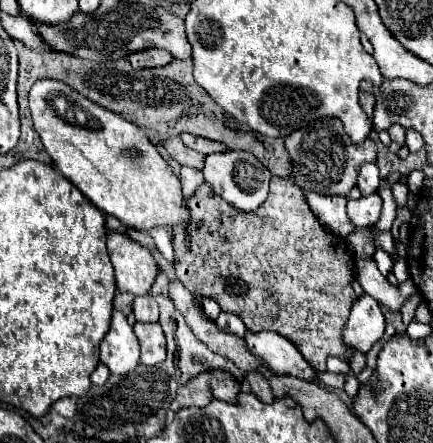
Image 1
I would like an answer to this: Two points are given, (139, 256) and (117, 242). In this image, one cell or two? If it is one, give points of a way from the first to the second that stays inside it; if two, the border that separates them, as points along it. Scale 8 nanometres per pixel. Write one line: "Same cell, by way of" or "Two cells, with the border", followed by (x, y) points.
Same cell, by way of (128, 249)

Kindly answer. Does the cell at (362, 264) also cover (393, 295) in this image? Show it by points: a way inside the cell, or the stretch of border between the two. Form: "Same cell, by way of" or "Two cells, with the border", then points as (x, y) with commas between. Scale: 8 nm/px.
Same cell, by way of (374, 285)

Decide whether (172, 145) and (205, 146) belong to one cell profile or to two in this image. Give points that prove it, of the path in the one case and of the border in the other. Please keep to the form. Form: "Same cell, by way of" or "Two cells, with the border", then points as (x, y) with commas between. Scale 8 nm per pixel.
Two cells, with the border (180, 136), (181, 141), (183, 141), (183, 143), (188, 148), (191, 148), (193, 151), (196, 151), (197, 153), (203, 154), (205, 157)

